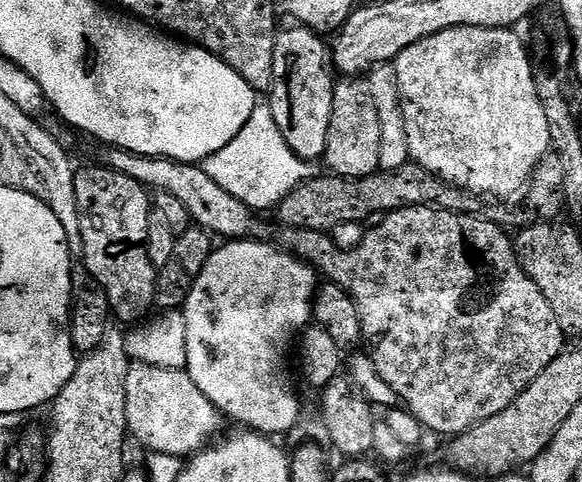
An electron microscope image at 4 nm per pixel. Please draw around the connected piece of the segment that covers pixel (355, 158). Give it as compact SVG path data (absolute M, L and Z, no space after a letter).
M341 77L333 84L331 129L327 133L324 166L344 179L362 179L381 170L379 165L379 109L371 98L371 85L365 77Z

